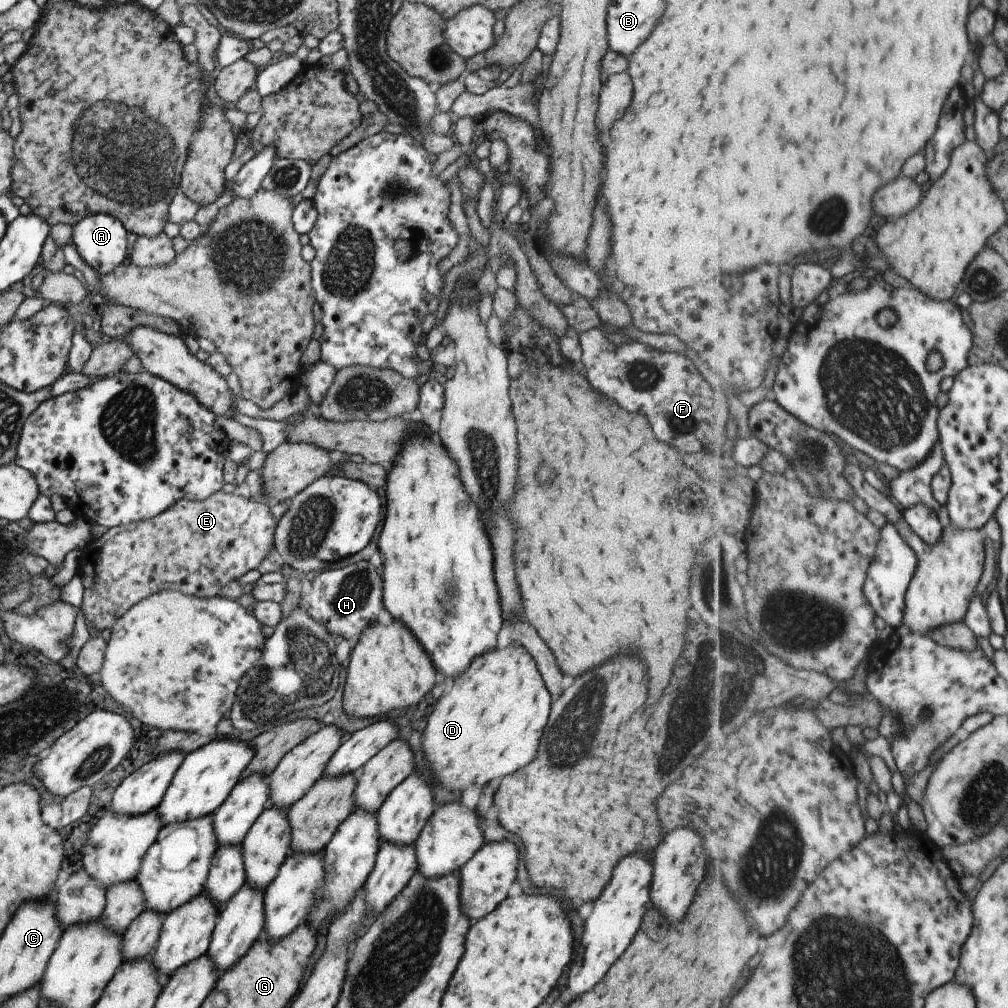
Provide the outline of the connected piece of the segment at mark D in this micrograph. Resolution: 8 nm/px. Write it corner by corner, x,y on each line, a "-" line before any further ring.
521,646
493,647
475,656
437,700
423,730
423,754
435,772
429,777
443,782
450,791
462,792
471,782
481,786
529,764
547,722
550,703
533,658

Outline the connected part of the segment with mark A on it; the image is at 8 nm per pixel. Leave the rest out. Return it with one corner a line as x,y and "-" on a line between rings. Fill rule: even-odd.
85,215
73,223
72,243
83,262
101,275
117,268
127,254
127,231
111,215

